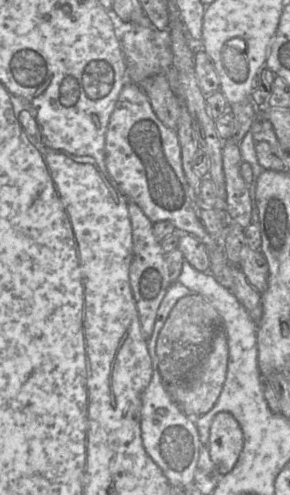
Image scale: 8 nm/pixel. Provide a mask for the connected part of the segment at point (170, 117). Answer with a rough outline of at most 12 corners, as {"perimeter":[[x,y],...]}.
{"perimeter":[[165,75],[137,85],[148,96],[156,116],[175,130],[180,102]]}

